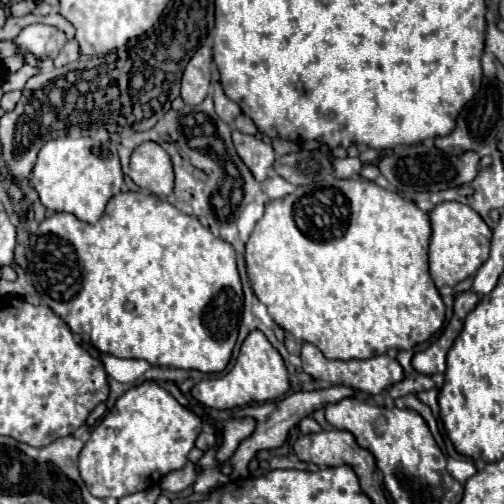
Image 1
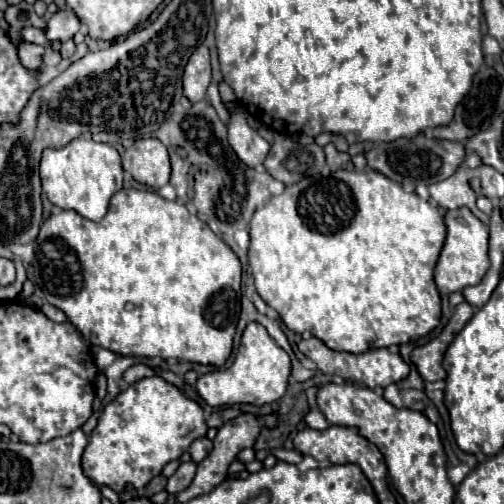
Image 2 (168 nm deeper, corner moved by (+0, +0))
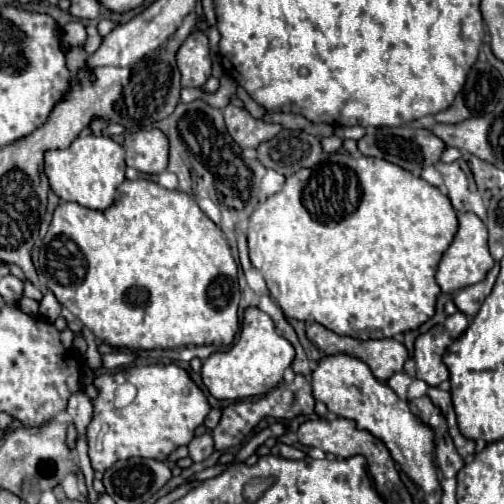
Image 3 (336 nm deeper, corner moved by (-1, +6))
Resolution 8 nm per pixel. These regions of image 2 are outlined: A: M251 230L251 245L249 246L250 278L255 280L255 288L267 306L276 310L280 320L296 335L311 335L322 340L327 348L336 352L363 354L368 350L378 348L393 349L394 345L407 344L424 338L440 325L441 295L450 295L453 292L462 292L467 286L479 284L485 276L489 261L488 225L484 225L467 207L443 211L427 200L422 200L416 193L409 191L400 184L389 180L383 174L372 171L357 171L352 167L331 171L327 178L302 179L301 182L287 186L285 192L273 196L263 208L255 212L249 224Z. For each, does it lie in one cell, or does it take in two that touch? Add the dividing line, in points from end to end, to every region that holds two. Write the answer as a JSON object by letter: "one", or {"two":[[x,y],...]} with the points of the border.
{"A":{"two":[[443,211],[445,237],[433,269],[434,284],[440,295]]}}

